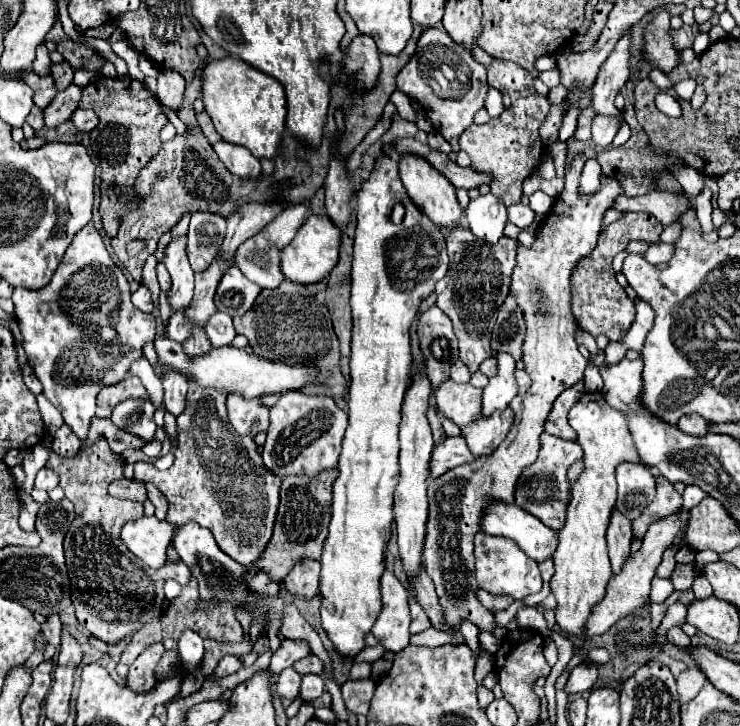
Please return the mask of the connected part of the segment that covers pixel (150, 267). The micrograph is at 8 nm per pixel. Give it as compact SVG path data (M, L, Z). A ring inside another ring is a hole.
M149 256L147 262L145 262L145 268L143 268L143 286L147 286L153 294L153 300L155 300L155 308L159 306L159 282L157 282L157 274L155 274L155 266L157 266L157 258L155 256Z

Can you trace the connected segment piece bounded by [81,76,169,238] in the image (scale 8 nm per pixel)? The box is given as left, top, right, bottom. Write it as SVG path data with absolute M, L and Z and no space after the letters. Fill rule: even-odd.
M131 76L127 78L97 78L91 84L83 88L83 98L81 98L81 108L93 108L99 116L99 126L91 130L91 150L101 166L101 218L103 218L103 228L109 238L117 236L117 228L121 222L121 216L133 212L139 204L139 194L135 194L135 180L137 174L147 162L159 152L161 148L161 138L159 132L163 126L169 122L165 112L161 110L161 104L157 102L155 96L145 88L143 82L133 80Z

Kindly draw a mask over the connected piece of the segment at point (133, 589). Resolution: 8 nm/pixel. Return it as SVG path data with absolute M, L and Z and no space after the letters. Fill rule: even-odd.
M99 436L93 446L81 448L81 452L73 458L61 458L51 452L51 458L47 462L47 468L53 468L59 474L59 486L73 502L77 514L73 524L69 526L69 532L65 534L65 558L75 614L77 620L91 632L91 636L107 644L117 644L125 640L133 632L141 630L149 620L161 616L161 606L165 602L163 584L167 578L177 580L181 586L187 586L191 580L191 570L183 560L167 562L163 568L153 570L147 564L139 562L121 542L119 532L123 524L143 516L143 504L117 500L111 498L107 492L109 482L113 482L115 478L123 478L123 466L123 458L109 448L103 436ZM117 598L133 598L133 610L117 610L117 626L113 626L113 610L103 610L103 606L107 606L109 600Z

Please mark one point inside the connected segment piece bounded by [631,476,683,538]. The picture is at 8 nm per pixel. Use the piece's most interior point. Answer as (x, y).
(668, 501)

